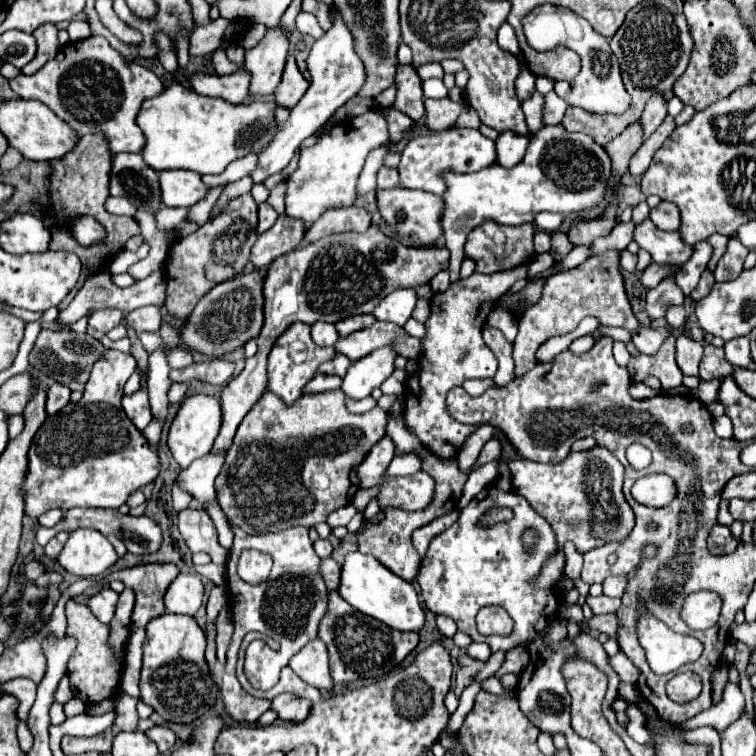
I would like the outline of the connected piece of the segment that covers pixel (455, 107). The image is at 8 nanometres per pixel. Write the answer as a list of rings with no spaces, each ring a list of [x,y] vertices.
[[[448,97],[438,101],[426,99],[426,115],[428,115],[430,129],[450,129],[462,111],[464,111],[464,105],[454,103]]]

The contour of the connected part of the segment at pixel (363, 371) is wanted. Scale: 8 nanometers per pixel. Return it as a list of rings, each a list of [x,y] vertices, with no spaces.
[[[376,349],[368,357],[354,361],[342,379],[342,391],[350,399],[364,399],[380,387],[394,371],[396,353],[392,349]]]

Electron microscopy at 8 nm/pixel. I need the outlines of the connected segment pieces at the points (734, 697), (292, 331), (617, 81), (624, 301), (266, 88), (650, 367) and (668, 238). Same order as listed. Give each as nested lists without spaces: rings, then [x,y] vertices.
[[[728,681],[724,687],[722,701],[716,707],[710,707],[704,713],[688,719],[686,723],[680,723],[680,729],[696,729],[702,725],[710,725],[718,733],[722,733],[722,729],[728,727],[728,723],[742,713],[742,709],[744,709],[744,695],[740,691],[740,685]]]
[[[296,323],[290,325],[274,343],[270,355],[268,355],[268,381],[266,381],[266,391],[274,393],[276,397],[280,397],[286,405],[292,405],[300,395],[302,395],[302,387],[316,375],[316,369],[320,363],[330,361],[334,357],[334,349],[332,347],[318,347],[312,339],[310,339],[310,327],[306,323]]]
[[[540,5],[540,7],[532,9],[524,17],[522,23],[524,23],[526,39],[536,51],[549,51],[562,43],[580,55],[580,61],[582,61],[580,73],[570,81],[556,81],[556,87],[554,87],[554,91],[568,105],[576,105],[576,107],[582,107],[592,113],[622,113],[624,109],[628,109],[630,97],[622,85],[618,59],[614,57],[608,39],[602,37],[600,33],[592,31],[592,27],[586,19],[582,19],[562,7],[556,7],[556,5]]]
[[[610,249],[610,251],[592,253],[578,267],[546,279],[542,297],[528,309],[528,313],[524,313],[518,325],[518,335],[513,342],[516,377],[524,377],[528,371],[536,367],[534,355],[546,339],[574,331],[584,317],[596,317],[602,325],[608,325],[608,327],[624,327],[632,335],[638,333],[640,323],[632,313],[632,307],[624,289],[622,271],[620,271],[620,251]]]
[[[278,27],[268,29],[264,41],[246,51],[244,65],[252,75],[250,99],[260,99],[272,95],[282,79],[284,63],[288,57],[288,35],[280,33]]]
[[[670,335],[656,355],[632,355],[628,363],[628,371],[632,381],[644,381],[648,375],[658,377],[662,389],[674,389],[682,383],[682,373],[676,365],[676,337]]]
[[[650,219],[636,225],[634,241],[652,255],[654,263],[676,265],[676,269],[680,269],[694,253],[694,247],[684,243],[678,231],[660,231]]]

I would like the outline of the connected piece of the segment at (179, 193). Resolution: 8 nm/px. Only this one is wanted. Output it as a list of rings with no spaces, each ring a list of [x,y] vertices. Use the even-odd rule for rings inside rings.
[[[166,169],[166,171],[160,171],[160,191],[162,191],[164,205],[190,207],[206,195],[208,187],[194,171]]]

